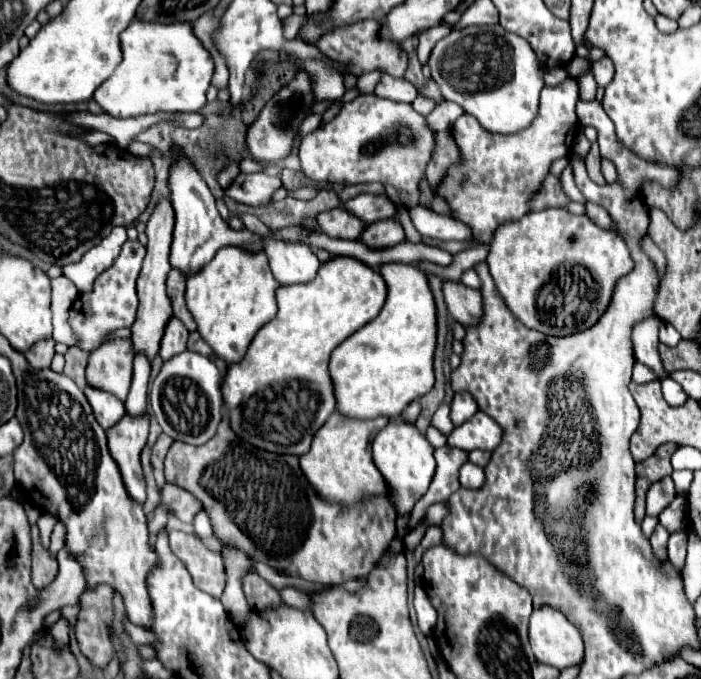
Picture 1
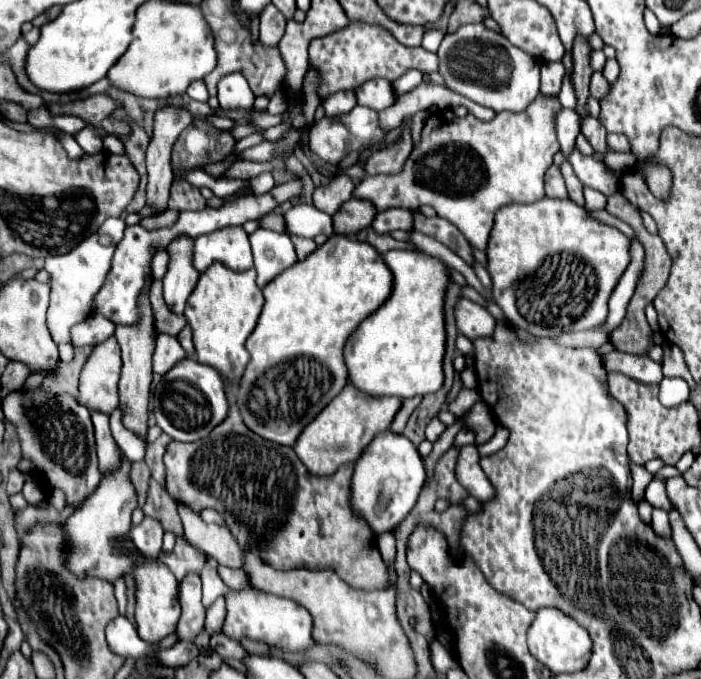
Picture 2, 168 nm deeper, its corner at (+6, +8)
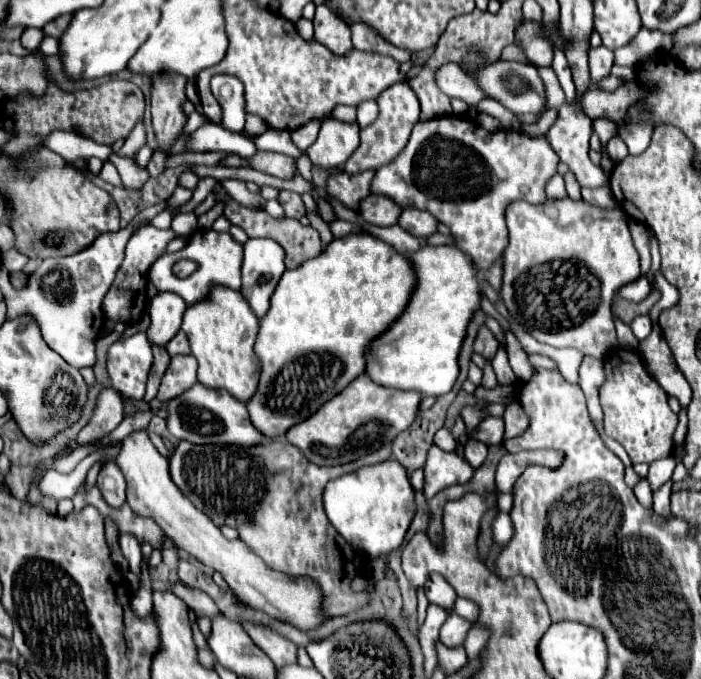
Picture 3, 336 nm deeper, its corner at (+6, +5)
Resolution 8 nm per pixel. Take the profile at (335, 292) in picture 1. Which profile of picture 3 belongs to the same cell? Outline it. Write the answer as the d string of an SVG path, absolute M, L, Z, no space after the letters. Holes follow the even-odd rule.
M350 233L334 239L318 257L294 271L286 271L280 285L276 285L268 313L260 319L260 331L254 345L262 371L258 389L246 403L252 425L268 439L284 437L292 425L306 421L320 405L330 401L336 393L342 393L350 381L364 371L366 343L388 329L398 313L404 311L414 285L416 277L406 255L368 233Z

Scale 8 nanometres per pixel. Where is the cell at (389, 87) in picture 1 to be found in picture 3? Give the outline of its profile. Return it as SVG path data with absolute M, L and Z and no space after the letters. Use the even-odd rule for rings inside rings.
M364 101L364 105L358 105L358 123L360 127L368 127L372 121L376 121L378 105L376 101Z

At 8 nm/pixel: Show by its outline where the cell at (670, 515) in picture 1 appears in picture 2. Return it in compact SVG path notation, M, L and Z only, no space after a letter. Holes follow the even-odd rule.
M652 478L652 482L648 484L646 492L644 492L644 498L656 506L656 508L662 508L662 510L672 510L668 498L666 498L666 480L664 478Z

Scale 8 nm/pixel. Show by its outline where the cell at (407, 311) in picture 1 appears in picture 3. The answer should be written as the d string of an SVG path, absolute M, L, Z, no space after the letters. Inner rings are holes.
M456 245L424 247L408 253L416 273L416 287L402 315L366 351L366 375L384 387L418 391L420 395L446 395L458 377L458 351L472 311L480 307L478 271Z

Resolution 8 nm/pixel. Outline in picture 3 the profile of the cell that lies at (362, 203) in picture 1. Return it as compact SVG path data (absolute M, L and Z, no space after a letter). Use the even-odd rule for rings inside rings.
M464 115L434 117L416 123L404 151L390 165L384 165L376 171L370 191L376 195L392 197L400 207L414 207L432 213L440 223L444 223L452 231L456 247L470 255L478 271L484 273L492 267L492 263L502 255L504 247L508 245L504 209L516 199L524 199L528 203L544 203L544 187L548 179L556 175L558 161L560 159L556 157L556 151L552 151L552 145L548 145L546 135L528 137L522 131L506 129L490 133Z

